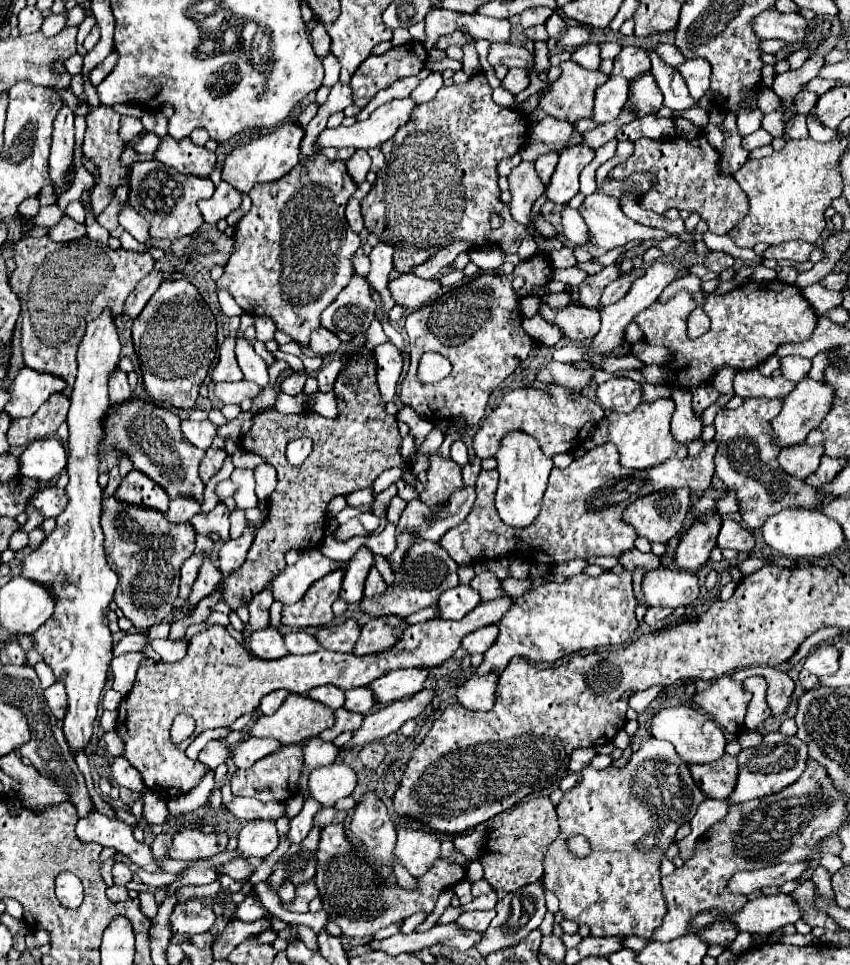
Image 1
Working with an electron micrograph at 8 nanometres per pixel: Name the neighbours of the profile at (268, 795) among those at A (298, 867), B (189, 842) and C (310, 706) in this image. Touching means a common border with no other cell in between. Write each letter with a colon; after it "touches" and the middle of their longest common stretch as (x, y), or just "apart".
A: apart
B: apart
C: touches (294, 743)

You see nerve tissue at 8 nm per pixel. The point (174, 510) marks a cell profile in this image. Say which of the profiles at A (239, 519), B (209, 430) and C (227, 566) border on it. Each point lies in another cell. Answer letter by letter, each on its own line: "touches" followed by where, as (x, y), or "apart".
A: apart
B: apart
C: apart

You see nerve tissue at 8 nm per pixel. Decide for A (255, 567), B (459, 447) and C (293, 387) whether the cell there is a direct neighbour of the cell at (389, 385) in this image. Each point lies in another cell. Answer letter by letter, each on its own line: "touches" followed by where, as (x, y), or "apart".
A: touches (376, 377)
B: apart
C: apart

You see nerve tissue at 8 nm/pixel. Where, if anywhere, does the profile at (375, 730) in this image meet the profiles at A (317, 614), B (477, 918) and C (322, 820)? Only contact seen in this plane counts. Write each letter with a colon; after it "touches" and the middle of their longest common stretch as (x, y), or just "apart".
A: apart
B: apart
C: apart

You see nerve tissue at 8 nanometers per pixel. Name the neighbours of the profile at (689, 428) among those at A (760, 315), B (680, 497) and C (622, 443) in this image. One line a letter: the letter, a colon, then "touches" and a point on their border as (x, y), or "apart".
A: touches (679, 386)
B: apart
C: touches (670, 422)

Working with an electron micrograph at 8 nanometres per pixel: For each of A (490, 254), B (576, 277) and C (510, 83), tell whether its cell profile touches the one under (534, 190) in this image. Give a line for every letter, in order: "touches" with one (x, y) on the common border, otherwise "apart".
A: apart
B: apart
C: apart

